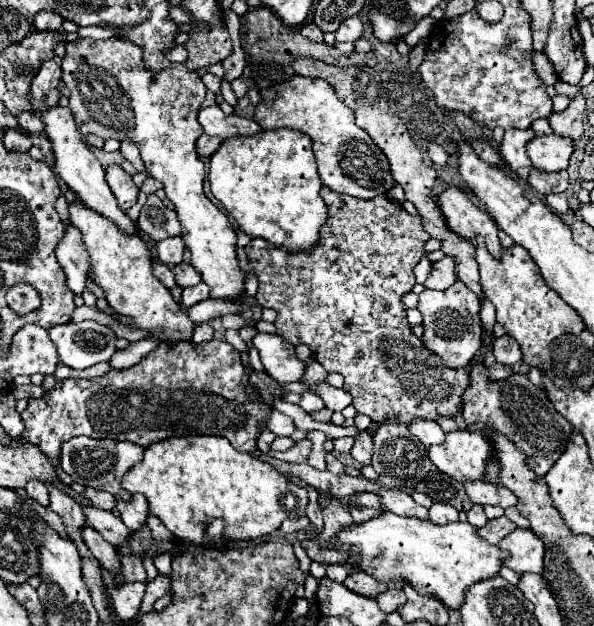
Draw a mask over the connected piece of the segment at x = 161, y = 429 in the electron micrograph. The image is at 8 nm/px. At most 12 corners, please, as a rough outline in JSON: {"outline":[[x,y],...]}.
{"outline":[[226,341],[158,345],[138,365],[64,379],[20,415],[18,441],[220,435],[256,451]]}

